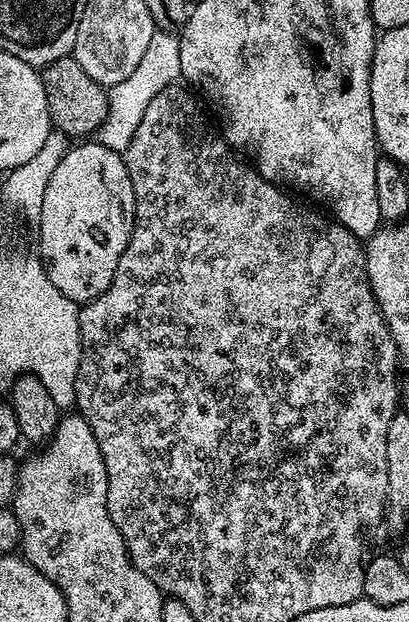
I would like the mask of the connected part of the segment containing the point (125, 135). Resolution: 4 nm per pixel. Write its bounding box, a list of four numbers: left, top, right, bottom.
[103,31,182,153]

